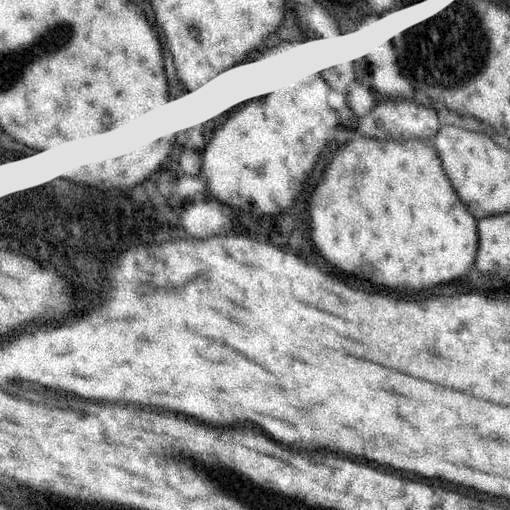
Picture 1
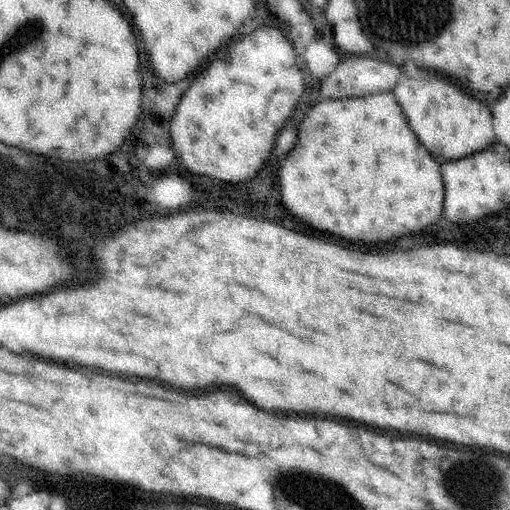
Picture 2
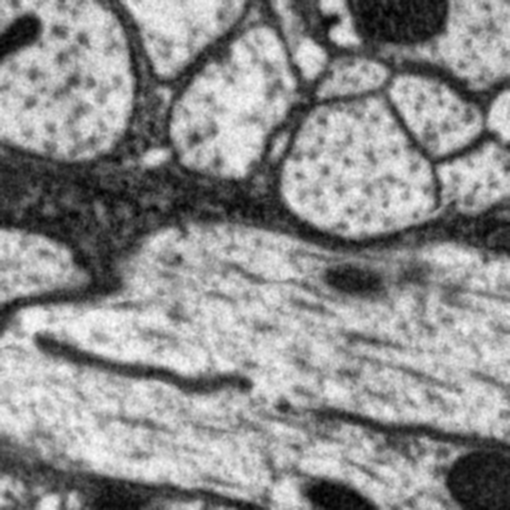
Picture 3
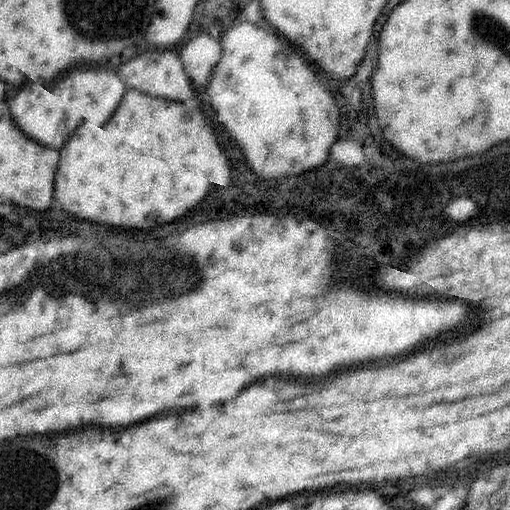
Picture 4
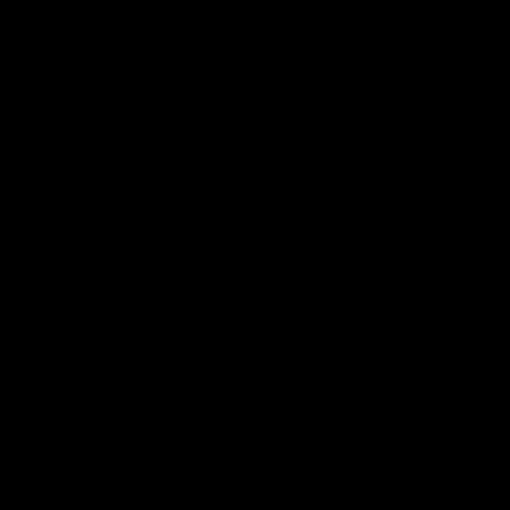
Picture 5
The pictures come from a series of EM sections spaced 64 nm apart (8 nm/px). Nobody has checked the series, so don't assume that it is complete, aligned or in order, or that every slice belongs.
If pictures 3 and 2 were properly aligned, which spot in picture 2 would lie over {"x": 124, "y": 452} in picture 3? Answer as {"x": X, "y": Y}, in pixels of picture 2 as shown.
{"x": 116, "y": 455}

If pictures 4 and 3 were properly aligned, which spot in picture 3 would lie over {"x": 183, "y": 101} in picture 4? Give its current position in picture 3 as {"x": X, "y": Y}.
{"x": 327, "y": 100}

